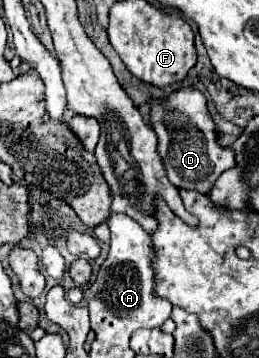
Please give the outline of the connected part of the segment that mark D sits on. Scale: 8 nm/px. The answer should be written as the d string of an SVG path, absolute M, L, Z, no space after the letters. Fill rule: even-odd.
M183 87L169 97L153 99L151 103L151 121L153 131L159 137L159 155L167 165L167 175L171 183L179 189L197 189L209 193L215 179L235 165L233 151L229 147L217 145L217 129L213 119L207 113L205 97L193 87Z

